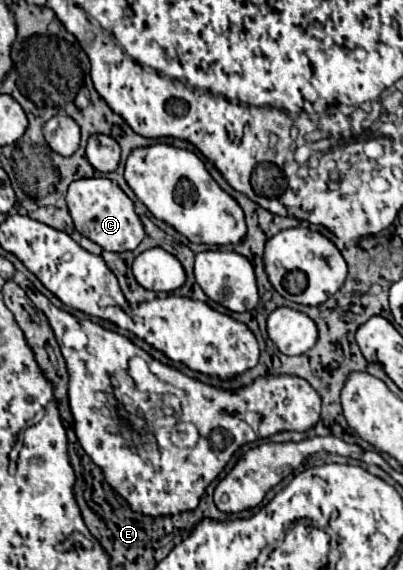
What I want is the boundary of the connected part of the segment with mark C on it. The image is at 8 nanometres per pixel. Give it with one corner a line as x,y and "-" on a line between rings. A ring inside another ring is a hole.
81,178
69,184
67,190
67,208
73,218
75,228
85,234
89,240
97,242
103,250
125,252
135,250
145,236
143,224
135,214
131,198
109,178

